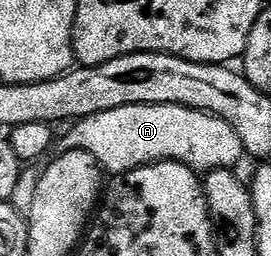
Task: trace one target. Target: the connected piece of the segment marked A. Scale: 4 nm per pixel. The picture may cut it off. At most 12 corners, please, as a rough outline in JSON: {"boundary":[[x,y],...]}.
{"boundary":[[129,105],[78,120],[56,152],[84,151],[118,177],[173,159],[238,168],[223,119]]}

